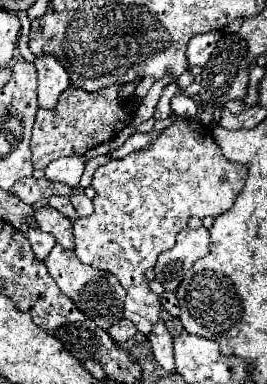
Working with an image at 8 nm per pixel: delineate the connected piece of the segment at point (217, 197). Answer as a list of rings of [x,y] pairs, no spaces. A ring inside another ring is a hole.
[[[181,120],[181,124],[171,124],[169,128],[165,128],[165,130],[161,132],[161,136],[159,136],[153,144],[149,144],[149,146],[133,152],[133,154],[127,154],[127,156],[121,158],[121,160],[111,160],[109,164],[97,168],[97,172],[95,172],[95,176],[93,176],[93,188],[97,190],[97,196],[95,196],[95,200],[93,200],[95,212],[91,214],[89,220],[87,220],[87,218],[79,218],[79,220],[73,222],[73,226],[75,226],[75,254],[77,254],[77,258],[79,258],[81,262],[85,262],[85,264],[89,264],[89,266],[93,266],[93,268],[109,270],[109,274],[113,274],[113,276],[121,282],[121,286],[123,286],[125,292],[127,292],[127,298],[125,298],[125,318],[131,320],[131,322],[137,326],[139,332],[145,334],[145,332],[149,332],[149,330],[153,328],[155,322],[159,322],[159,300],[161,300],[159,296],[155,296],[155,294],[151,292],[149,280],[145,278],[145,270],[151,268],[151,266],[155,266],[157,256],[159,256],[163,250],[169,250],[169,248],[175,244],[175,236],[177,236],[181,230],[187,228],[189,218],[205,218],[205,216],[217,218],[217,216],[221,216],[223,212],[227,212],[227,210],[233,206],[235,198],[241,194],[241,190],[243,190],[243,186],[245,186],[245,180],[247,180],[247,168],[237,166],[237,164],[231,164],[227,158],[223,158],[221,148],[217,146],[217,142],[215,142],[215,138],[213,138],[211,128],[207,128],[207,134],[205,134],[205,128],[203,128],[199,122],[195,122],[195,120]]]

